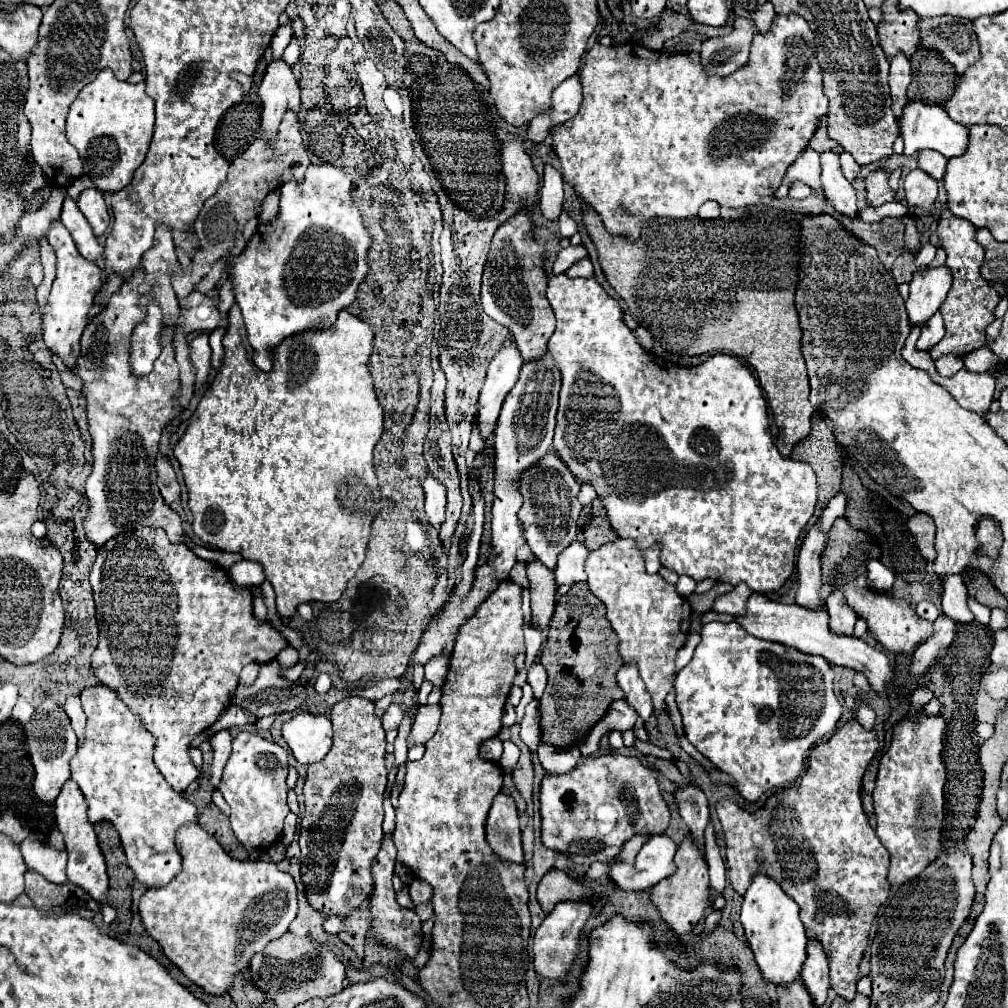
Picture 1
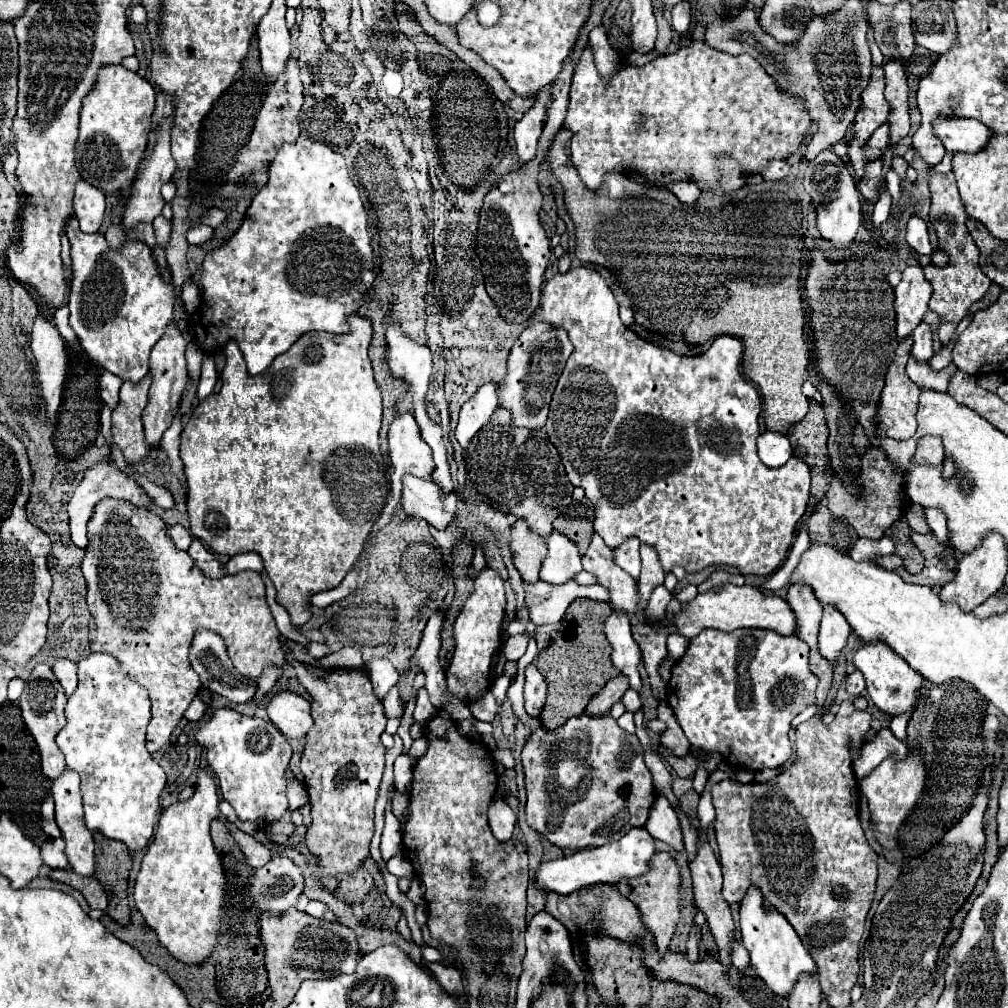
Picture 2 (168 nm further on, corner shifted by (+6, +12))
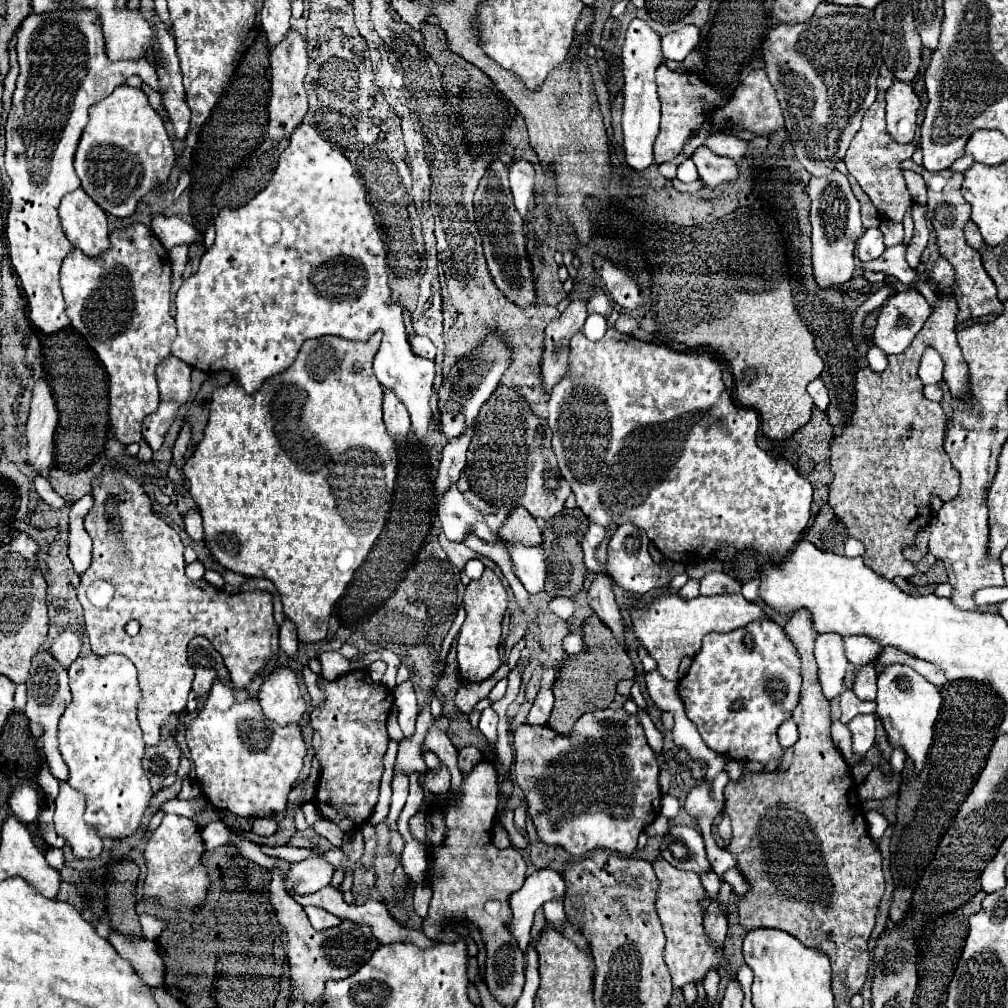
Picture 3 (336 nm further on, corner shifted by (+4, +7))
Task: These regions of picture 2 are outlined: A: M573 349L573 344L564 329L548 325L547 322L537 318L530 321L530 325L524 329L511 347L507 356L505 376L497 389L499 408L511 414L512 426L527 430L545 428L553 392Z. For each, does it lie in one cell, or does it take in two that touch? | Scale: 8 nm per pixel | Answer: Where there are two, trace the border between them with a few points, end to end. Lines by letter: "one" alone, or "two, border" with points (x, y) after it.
A: one

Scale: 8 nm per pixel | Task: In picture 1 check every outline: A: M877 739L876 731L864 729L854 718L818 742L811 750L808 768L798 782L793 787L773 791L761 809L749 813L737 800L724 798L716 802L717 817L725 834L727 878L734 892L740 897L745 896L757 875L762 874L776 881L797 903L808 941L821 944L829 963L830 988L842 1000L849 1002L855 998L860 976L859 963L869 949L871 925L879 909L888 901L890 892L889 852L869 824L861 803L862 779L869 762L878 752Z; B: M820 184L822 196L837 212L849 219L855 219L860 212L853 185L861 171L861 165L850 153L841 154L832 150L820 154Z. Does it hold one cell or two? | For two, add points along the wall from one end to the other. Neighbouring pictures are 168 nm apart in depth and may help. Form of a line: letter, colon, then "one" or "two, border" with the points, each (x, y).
A: one
B: two, border (839, 155), (839, 164), (843, 175), (851, 183)

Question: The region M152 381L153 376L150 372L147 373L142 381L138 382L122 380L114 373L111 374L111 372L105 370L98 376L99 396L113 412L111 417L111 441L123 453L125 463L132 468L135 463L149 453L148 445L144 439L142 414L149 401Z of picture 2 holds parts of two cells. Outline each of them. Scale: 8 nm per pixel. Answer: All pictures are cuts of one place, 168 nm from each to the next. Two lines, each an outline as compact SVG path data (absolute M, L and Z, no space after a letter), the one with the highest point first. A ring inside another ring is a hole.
M105 370L98 376L99 396L111 410L115 409L117 403L119 403L118 391L121 389L121 385L123 385L122 381L119 376Z
M150 372L142 381L123 380L118 391L119 403L112 410L111 441L123 453L125 463L132 468L149 453L144 439L142 414L149 401L152 381Z

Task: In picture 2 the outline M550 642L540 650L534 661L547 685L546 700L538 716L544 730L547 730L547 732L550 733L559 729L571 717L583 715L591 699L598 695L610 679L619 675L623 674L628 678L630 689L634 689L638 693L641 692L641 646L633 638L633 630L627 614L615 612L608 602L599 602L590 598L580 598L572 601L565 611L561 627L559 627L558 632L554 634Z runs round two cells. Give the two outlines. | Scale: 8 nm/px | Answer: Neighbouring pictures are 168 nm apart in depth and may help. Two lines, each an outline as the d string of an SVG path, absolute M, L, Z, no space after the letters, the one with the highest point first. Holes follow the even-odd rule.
M580 598L572 601L565 611L561 627L534 661L545 678L546 700L538 719L544 730L553 732L571 717L583 715L587 704L598 695L610 679L622 675L610 659L612 647L605 636L605 620L611 614L611 605L605 601Z
M611 610L611 614L605 620L604 633L612 647L610 659L613 666L628 678L630 689L640 693L642 652L641 646L633 638L633 630L627 614Z

